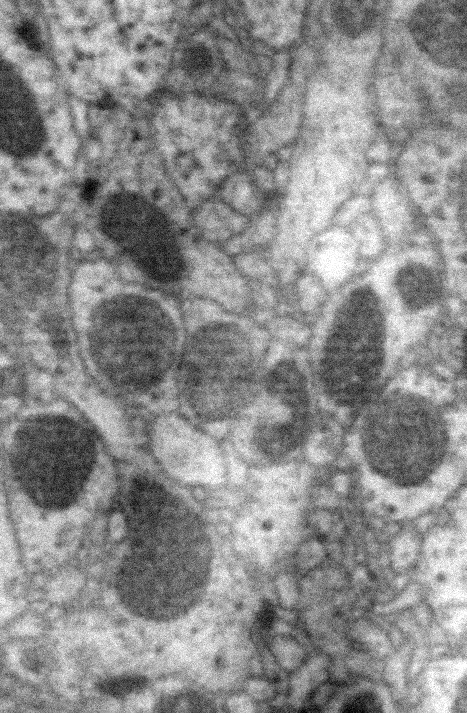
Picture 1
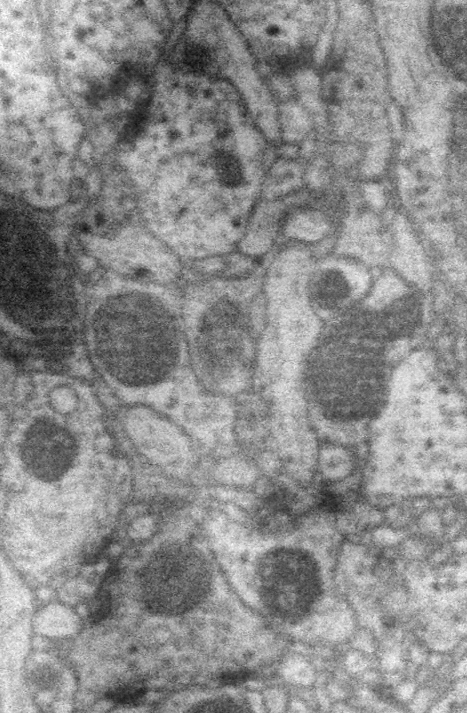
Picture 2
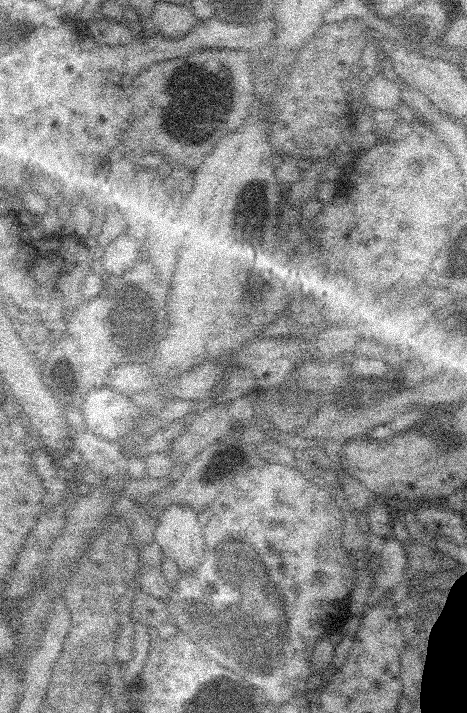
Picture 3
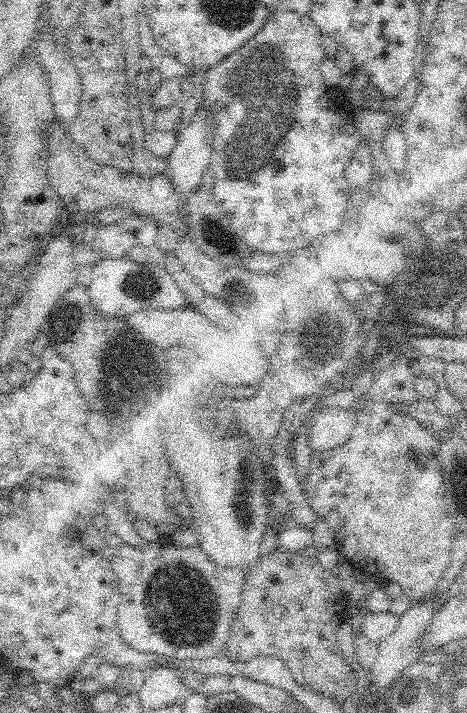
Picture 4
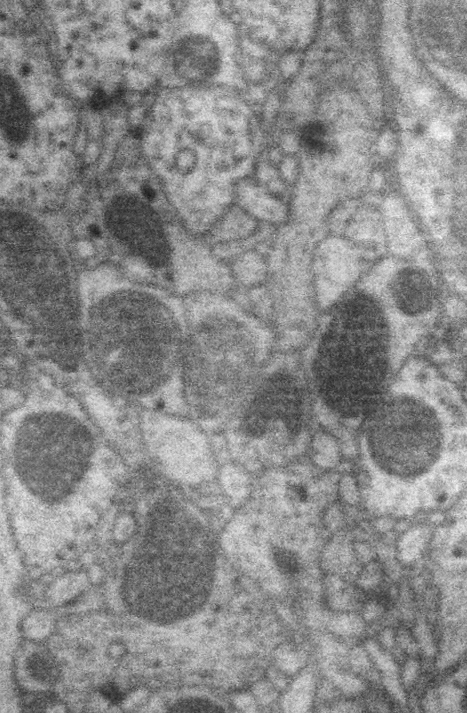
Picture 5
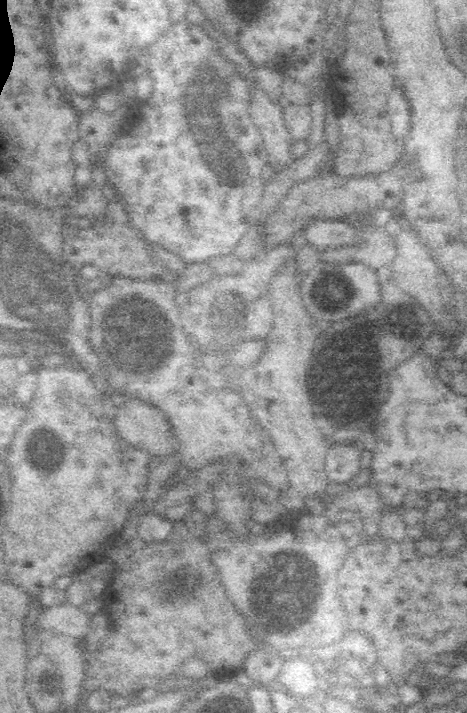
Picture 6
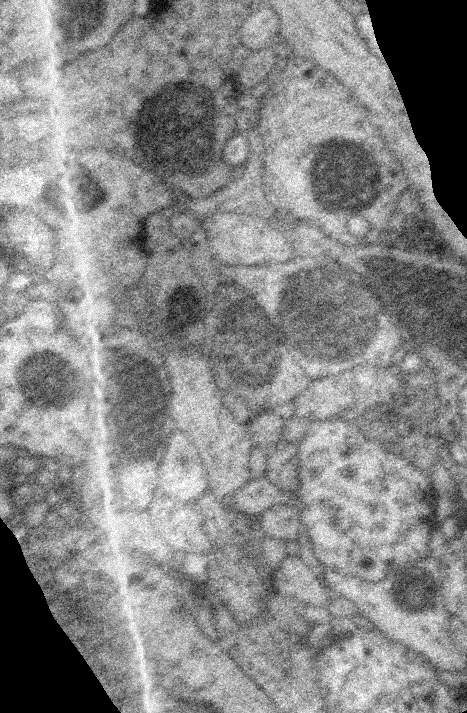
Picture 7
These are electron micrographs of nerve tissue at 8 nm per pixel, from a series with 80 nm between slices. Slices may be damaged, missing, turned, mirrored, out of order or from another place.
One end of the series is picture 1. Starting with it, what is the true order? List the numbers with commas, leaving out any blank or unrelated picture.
1, 5, 7, 2, 6, 4, 3

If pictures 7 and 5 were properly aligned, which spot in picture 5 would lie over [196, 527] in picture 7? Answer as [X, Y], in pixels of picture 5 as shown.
[354, 220]

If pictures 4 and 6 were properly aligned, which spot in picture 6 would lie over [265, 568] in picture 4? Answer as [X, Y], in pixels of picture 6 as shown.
[194, 562]

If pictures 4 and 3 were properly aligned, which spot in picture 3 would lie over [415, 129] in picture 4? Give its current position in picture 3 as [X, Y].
[408, 587]

